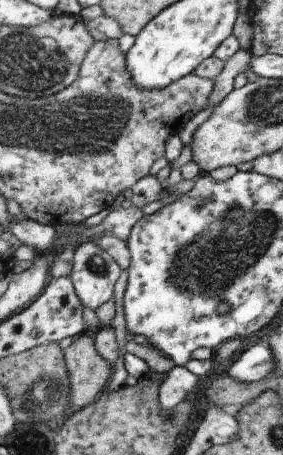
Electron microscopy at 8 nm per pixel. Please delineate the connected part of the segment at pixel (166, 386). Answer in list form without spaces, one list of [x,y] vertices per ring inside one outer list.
[[[173,367],[164,374],[164,379],[160,384],[160,401],[162,413],[170,415],[175,407],[178,407],[183,400],[187,400],[196,392],[199,378],[192,374],[185,367]]]

